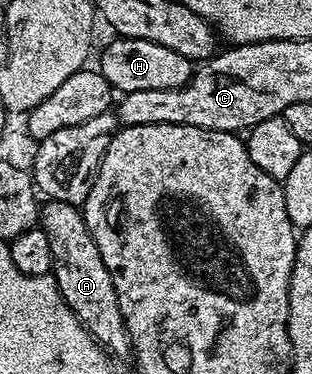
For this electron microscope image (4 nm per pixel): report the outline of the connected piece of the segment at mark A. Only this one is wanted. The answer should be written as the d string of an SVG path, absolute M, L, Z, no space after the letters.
M50 199L40 208L39 226L43 233L47 233L47 241L51 244L51 273L59 285L63 301L67 301L75 317L110 356L128 356L131 351L129 330L119 309L119 297L111 273L107 273L107 265L103 265L103 257L99 257L99 249L87 229L84 214L74 204Z

